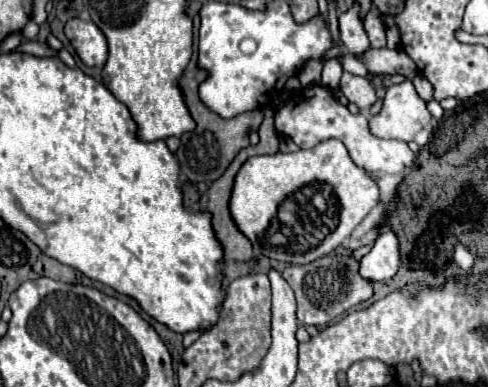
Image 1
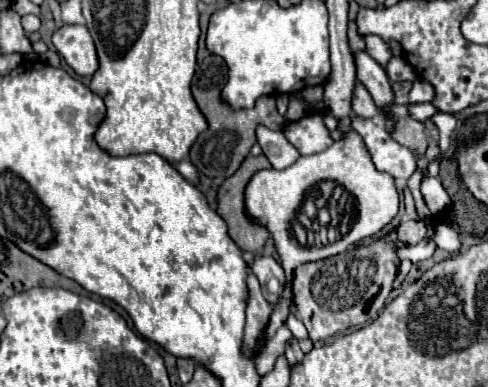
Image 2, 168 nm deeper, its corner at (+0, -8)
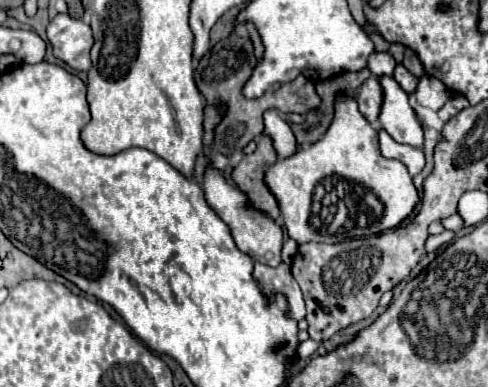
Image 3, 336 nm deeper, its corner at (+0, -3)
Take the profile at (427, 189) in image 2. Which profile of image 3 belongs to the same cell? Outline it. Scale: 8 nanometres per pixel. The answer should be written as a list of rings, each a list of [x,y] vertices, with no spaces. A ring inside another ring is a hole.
[[[379,77],[379,85],[383,89],[383,105],[381,105],[381,127],[399,143],[407,143],[415,149],[423,149],[423,129],[417,121],[413,107],[409,105],[407,93],[393,77]]]

